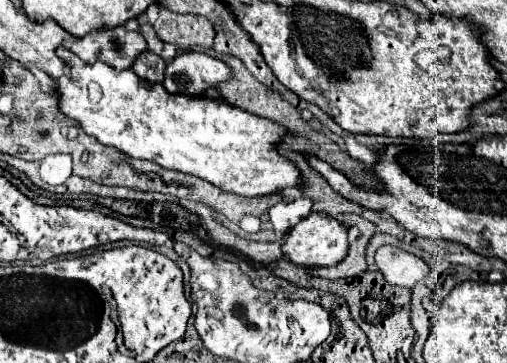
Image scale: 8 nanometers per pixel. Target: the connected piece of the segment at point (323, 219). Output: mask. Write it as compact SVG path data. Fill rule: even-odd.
M311 213L303 221L299 221L291 233L287 235L287 241L283 243L283 255L303 267L331 267L337 265L345 259L345 253L349 251L349 241L347 241L347 229L341 225L337 219L325 215L325 213Z

